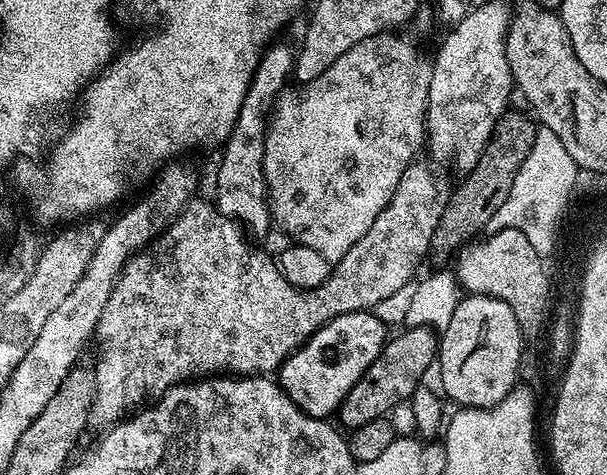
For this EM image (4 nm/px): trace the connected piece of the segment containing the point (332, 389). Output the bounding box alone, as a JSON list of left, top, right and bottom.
[278,310,384,420]

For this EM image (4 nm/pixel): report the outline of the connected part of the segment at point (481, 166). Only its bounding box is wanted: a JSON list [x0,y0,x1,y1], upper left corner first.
[431,111,538,257]

